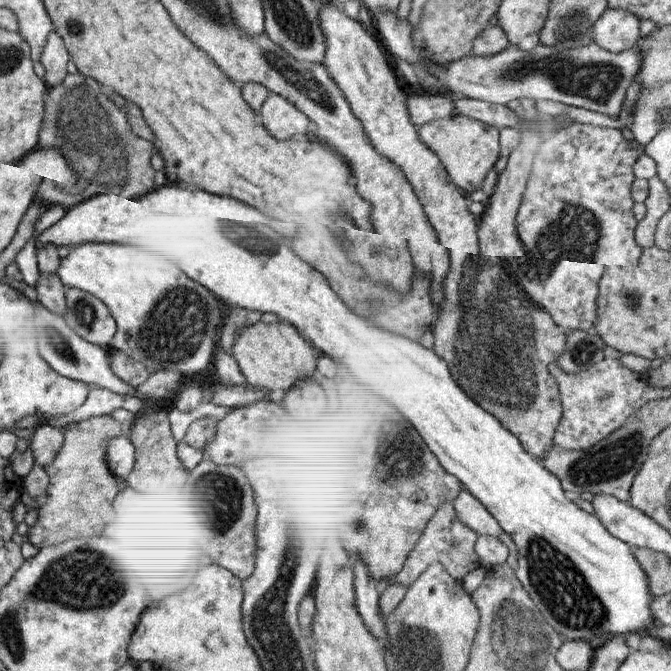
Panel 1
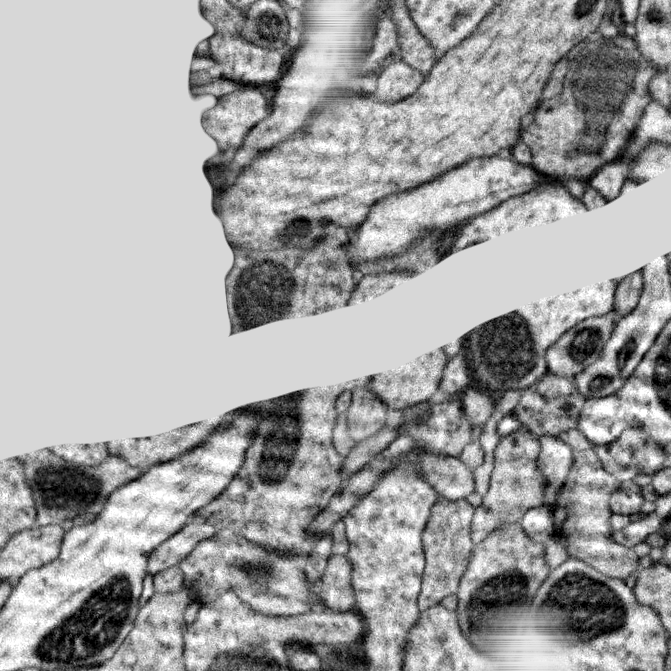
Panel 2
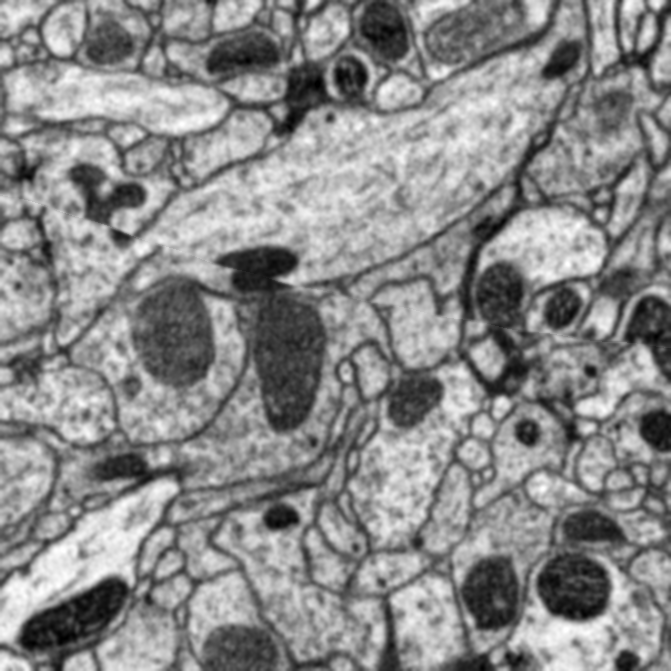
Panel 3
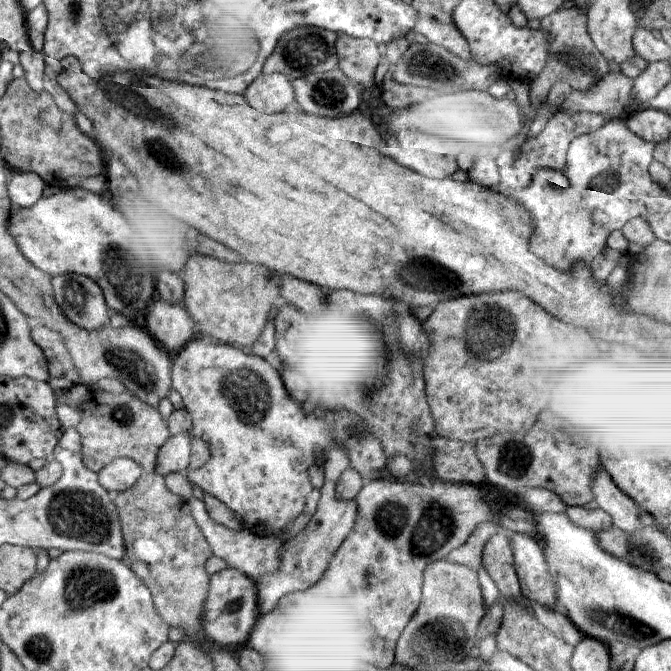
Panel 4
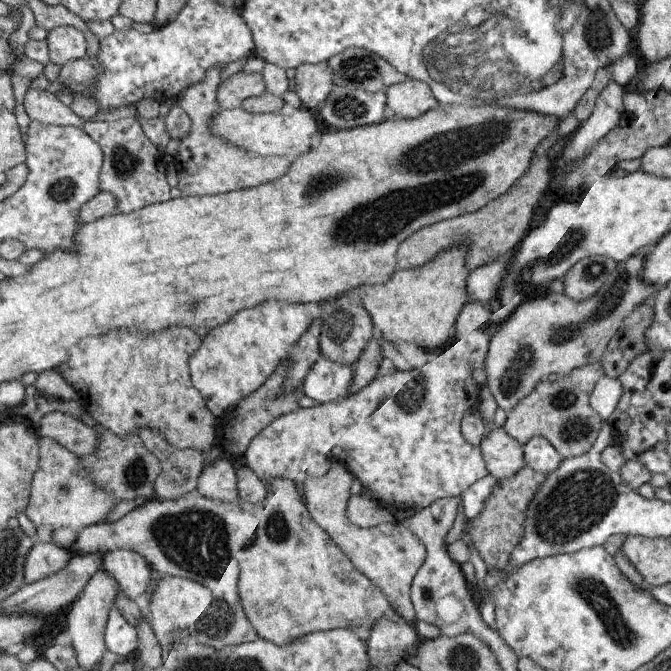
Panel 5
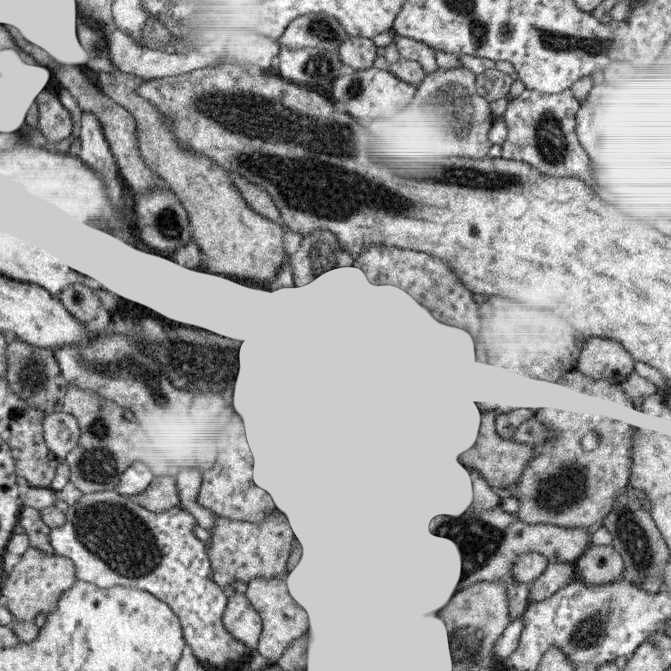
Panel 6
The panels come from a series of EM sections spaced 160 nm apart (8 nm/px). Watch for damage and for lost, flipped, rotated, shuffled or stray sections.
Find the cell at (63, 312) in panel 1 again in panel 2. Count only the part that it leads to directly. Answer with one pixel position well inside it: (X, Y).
(629, 291)

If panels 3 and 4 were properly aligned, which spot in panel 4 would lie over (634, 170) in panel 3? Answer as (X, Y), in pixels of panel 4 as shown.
(5, 168)

